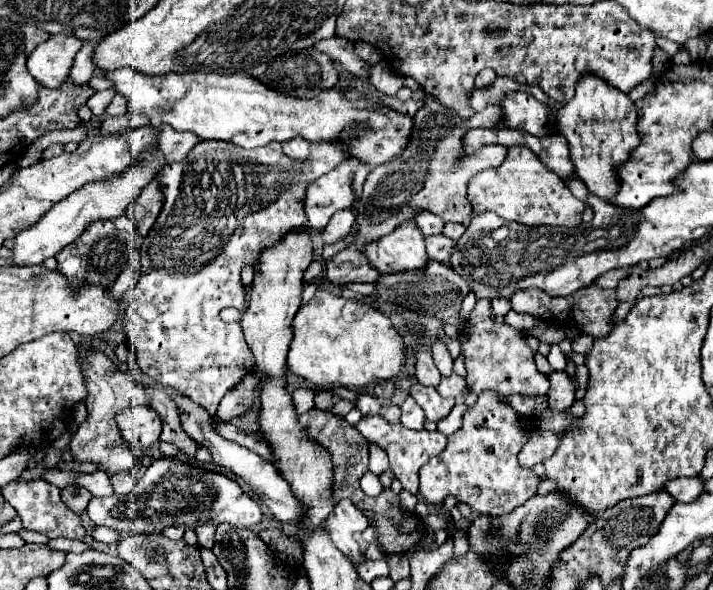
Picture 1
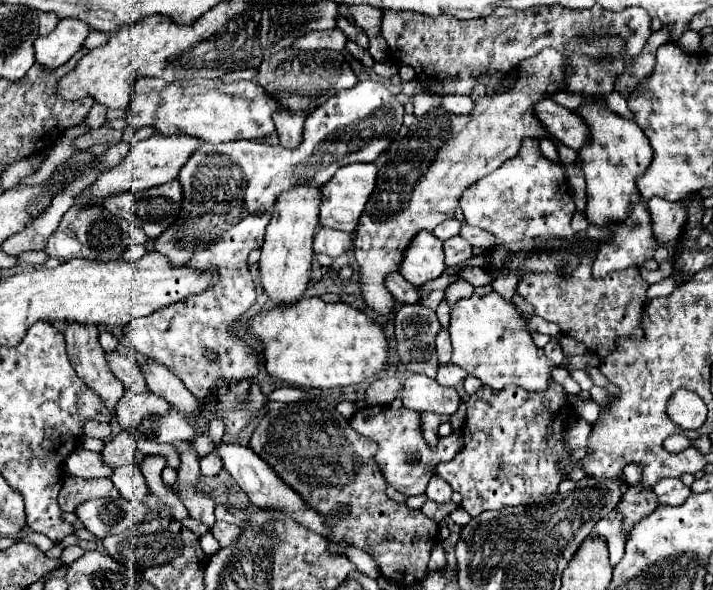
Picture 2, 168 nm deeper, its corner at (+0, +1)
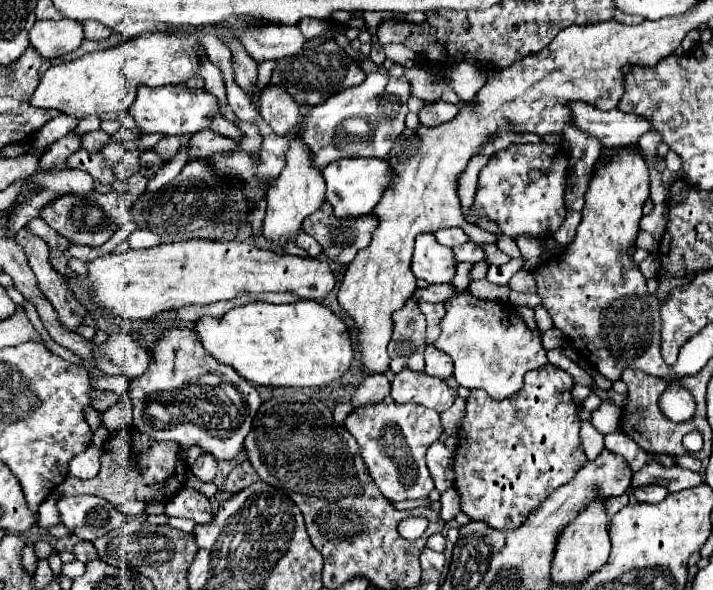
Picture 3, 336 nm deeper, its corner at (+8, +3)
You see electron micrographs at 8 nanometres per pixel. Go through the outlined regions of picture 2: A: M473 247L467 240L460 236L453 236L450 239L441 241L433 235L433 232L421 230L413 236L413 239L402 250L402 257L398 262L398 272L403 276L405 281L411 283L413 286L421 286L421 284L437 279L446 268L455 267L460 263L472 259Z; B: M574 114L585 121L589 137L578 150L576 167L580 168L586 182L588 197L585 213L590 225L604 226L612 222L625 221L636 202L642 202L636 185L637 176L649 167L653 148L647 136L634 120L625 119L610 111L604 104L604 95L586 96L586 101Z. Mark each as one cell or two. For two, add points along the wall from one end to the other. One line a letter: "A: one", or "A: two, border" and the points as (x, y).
A: two, border (443, 241), (442, 253), (445, 268)
B: one

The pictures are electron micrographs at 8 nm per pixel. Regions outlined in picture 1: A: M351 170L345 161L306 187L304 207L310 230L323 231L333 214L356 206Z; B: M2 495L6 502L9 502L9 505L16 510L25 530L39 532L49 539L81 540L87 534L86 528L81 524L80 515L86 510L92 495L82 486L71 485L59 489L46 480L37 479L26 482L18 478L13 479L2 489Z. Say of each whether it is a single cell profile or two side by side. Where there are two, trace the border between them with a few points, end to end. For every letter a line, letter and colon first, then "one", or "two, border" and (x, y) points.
A: one
B: two, border (61, 489), (61, 500), (79, 515)

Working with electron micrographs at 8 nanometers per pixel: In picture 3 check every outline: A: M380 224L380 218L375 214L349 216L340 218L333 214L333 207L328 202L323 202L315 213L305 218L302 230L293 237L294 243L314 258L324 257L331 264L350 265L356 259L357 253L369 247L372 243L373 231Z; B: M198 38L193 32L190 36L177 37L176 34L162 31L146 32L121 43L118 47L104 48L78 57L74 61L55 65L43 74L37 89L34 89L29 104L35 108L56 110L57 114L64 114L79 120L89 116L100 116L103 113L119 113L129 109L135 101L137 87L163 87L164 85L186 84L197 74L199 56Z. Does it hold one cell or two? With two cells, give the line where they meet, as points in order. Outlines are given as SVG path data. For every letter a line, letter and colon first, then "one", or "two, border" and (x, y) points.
A: two, border (302, 231), (309, 234), (321, 247), (323, 256)
B: one

